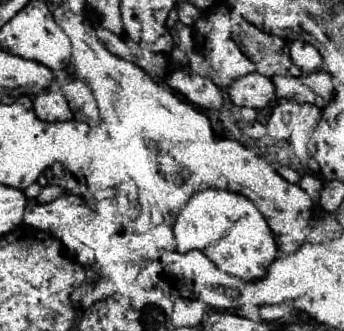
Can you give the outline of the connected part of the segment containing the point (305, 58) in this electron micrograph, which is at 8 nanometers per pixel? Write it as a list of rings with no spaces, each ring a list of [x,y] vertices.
[[[304,40],[290,42],[290,56],[304,72],[314,72],[324,66],[324,60],[322,60],[322,54],[318,52],[318,48]]]

